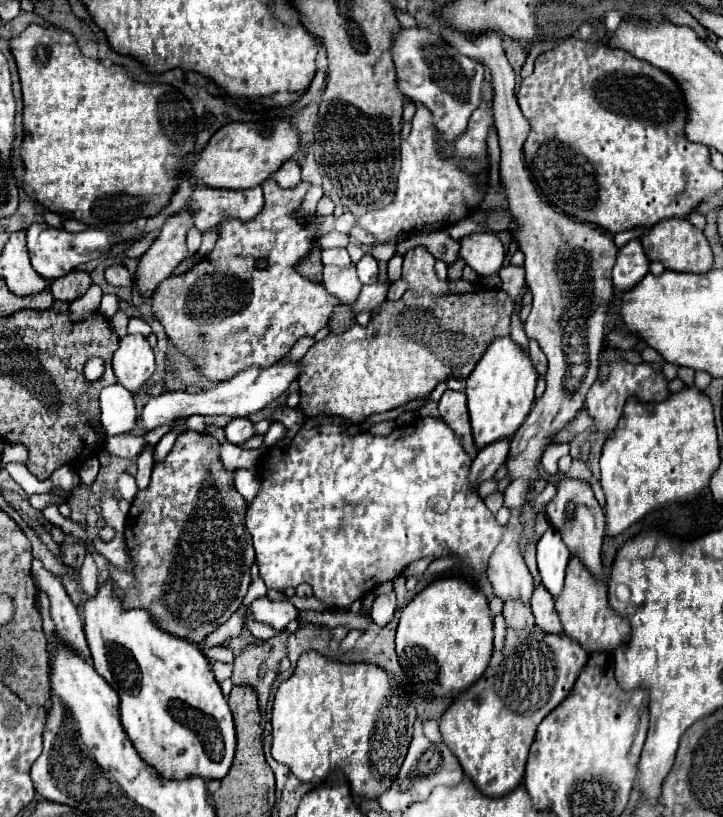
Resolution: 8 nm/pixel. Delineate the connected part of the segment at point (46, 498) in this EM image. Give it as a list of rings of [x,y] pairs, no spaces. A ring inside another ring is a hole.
[[[46,493],[46,495],[30,495],[30,497],[28,497],[28,503],[30,503],[34,509],[44,509],[44,507],[46,507],[46,505],[50,505],[50,503],[60,505],[60,503],[64,503],[64,499],[60,499],[60,497],[56,497],[56,495]]]

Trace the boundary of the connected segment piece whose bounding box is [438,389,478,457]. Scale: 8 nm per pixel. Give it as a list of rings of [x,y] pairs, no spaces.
[[[448,389],[442,395],[442,399],[438,401],[438,411],[440,411],[442,421],[454,431],[454,435],[460,439],[462,447],[470,453],[470,457],[476,457],[478,451],[472,441],[470,417],[468,417],[468,407],[466,407],[466,393]]]

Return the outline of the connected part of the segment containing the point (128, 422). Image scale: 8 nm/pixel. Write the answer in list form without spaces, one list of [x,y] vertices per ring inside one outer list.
[[[122,385],[104,387],[100,393],[100,409],[102,409],[102,427],[106,435],[130,433],[136,429],[138,413],[132,399],[132,393]]]

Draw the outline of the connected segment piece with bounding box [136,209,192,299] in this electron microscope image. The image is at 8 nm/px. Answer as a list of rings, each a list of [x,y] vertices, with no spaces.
[[[190,211],[170,217],[160,237],[140,257],[136,267],[136,289],[144,299],[150,299],[158,285],[188,257],[186,231],[192,227]]]

